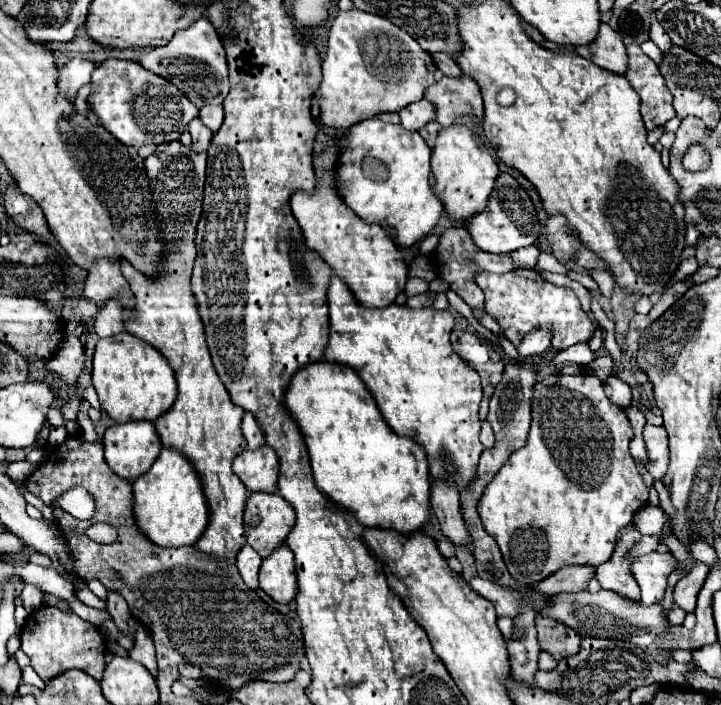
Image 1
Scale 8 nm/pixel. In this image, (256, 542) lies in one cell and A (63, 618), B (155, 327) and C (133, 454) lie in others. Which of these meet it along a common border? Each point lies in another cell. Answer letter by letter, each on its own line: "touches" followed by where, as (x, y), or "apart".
A: apart
B: touches (243, 518)
C: apart

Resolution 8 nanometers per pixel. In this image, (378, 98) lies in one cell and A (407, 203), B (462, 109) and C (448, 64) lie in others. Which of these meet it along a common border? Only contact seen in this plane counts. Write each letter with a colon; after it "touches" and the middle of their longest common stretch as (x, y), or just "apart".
A: touches (361, 121)
B: touches (427, 89)
C: touches (433, 61)

